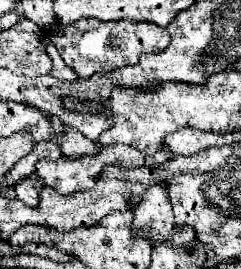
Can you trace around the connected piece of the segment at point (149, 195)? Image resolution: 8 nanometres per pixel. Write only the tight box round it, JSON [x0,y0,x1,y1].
[133,183,195,245]

